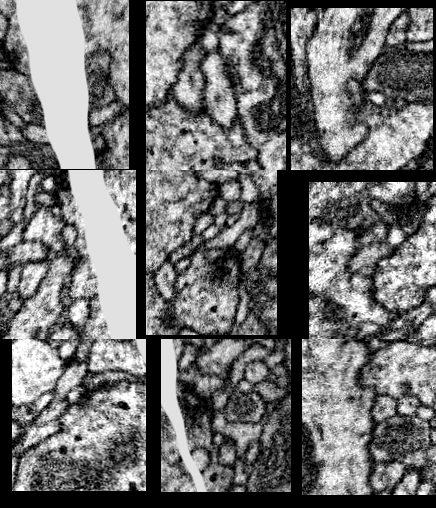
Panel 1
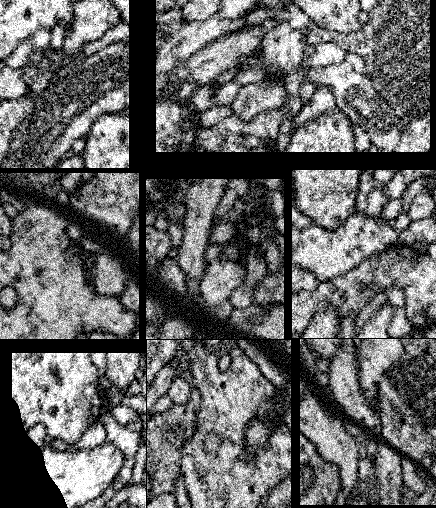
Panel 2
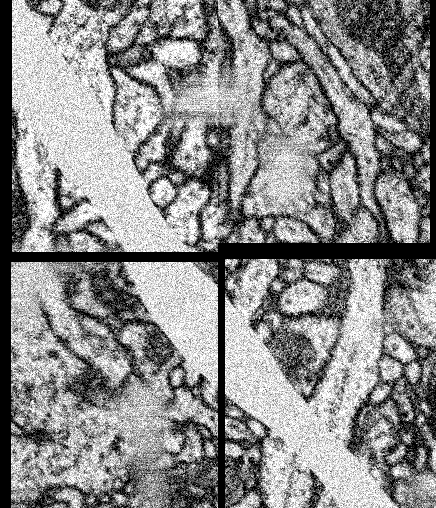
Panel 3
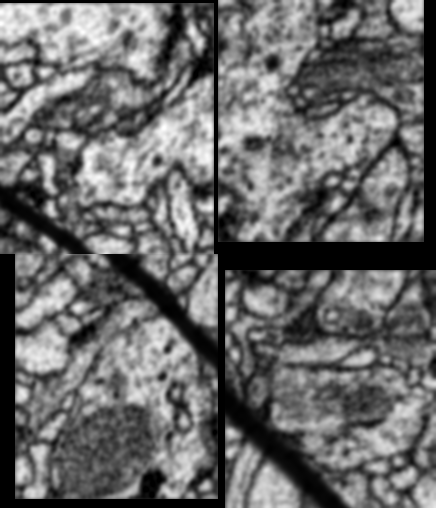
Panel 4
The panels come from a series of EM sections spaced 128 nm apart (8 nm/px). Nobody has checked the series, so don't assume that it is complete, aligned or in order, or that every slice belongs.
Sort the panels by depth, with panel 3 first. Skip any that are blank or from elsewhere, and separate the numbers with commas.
3, 2, 4, 1

